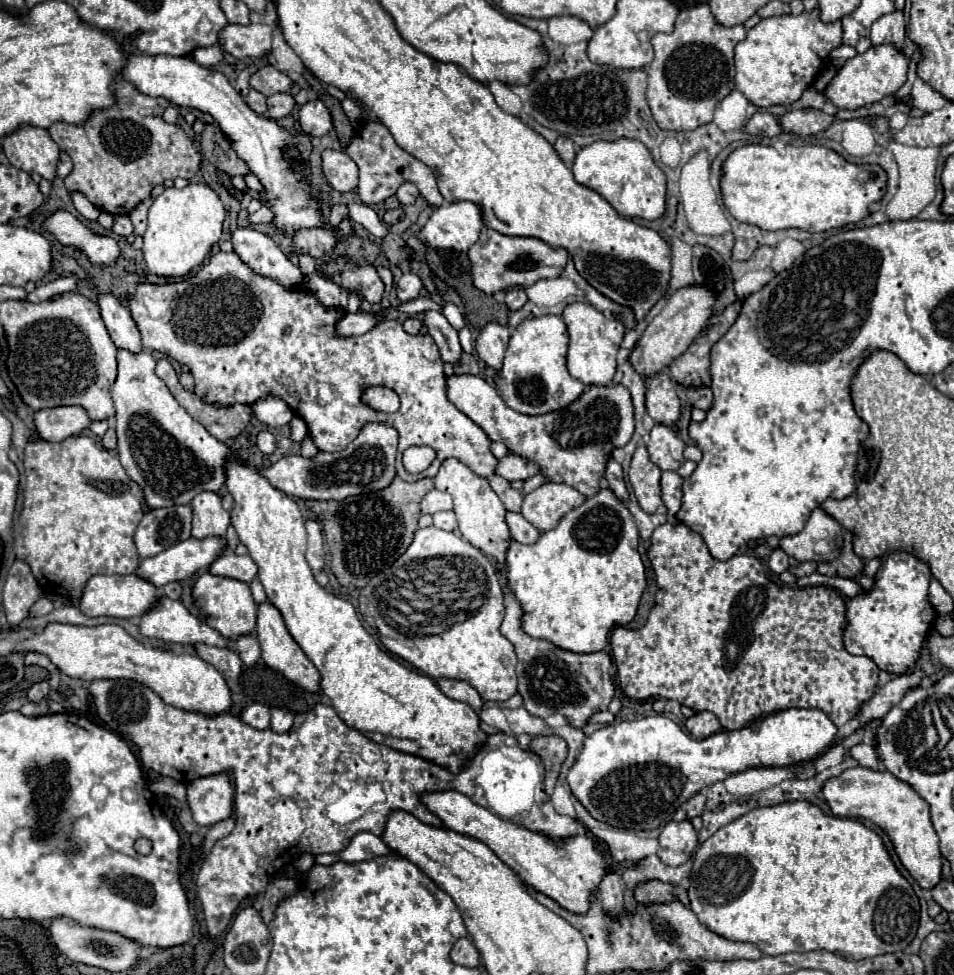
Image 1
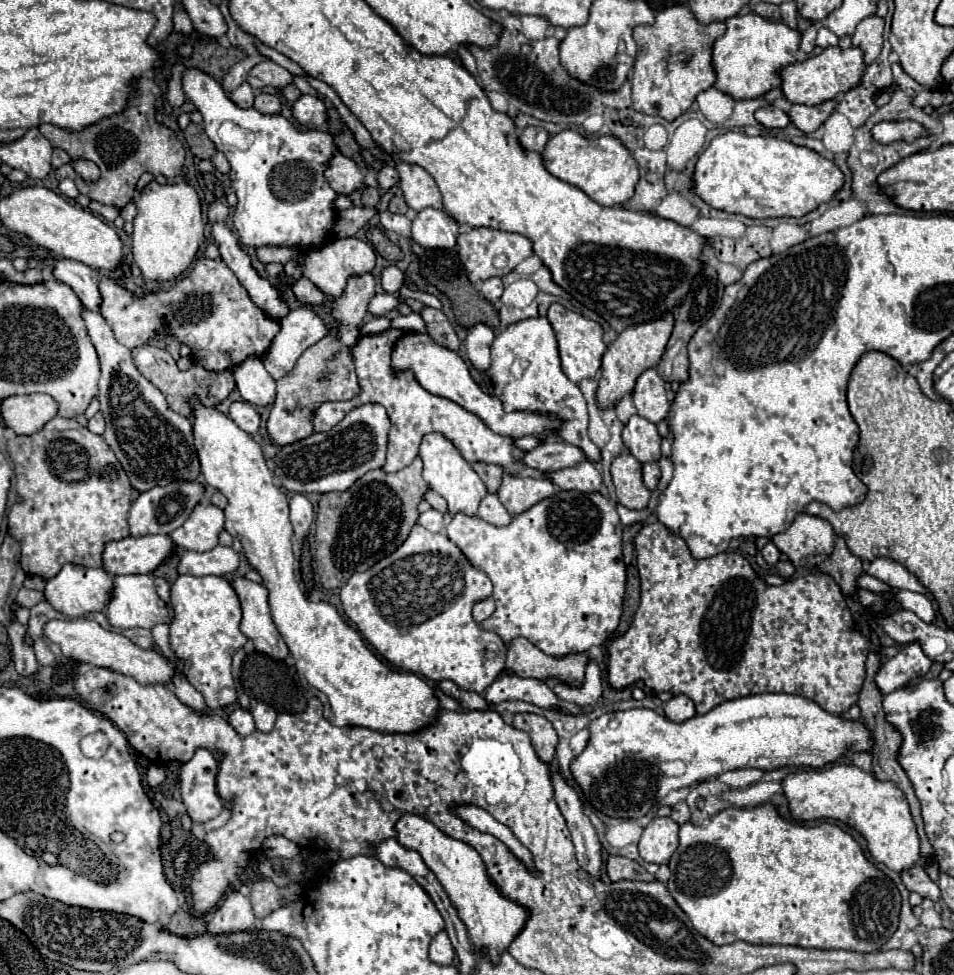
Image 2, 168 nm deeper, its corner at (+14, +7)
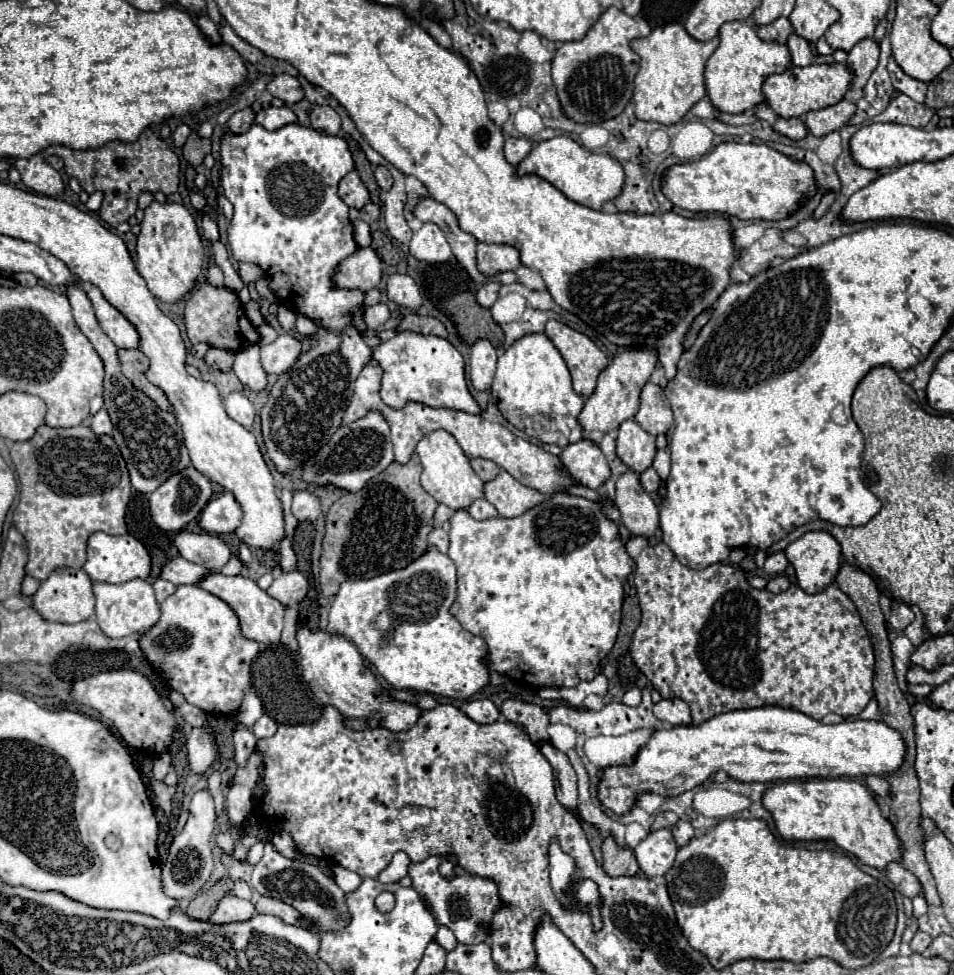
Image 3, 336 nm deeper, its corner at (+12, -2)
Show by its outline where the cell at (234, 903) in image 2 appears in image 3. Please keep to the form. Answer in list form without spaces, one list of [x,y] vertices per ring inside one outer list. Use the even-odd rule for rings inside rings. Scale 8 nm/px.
[[[228,893],[228,895],[224,895],[224,897],[218,901],[214,913],[210,915],[210,921],[212,921],[212,923],[246,921],[246,919],[250,919],[254,913],[256,913],[256,909],[254,909],[254,905],[252,905],[250,901],[240,899],[240,897],[236,897],[236,895],[230,895],[230,893]]]

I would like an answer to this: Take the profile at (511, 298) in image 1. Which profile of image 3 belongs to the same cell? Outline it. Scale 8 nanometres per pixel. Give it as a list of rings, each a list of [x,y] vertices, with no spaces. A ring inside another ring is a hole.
[[[486,283],[478,289],[476,293],[476,299],[482,307],[492,307],[494,301],[498,299],[498,289],[500,289],[500,283]]]

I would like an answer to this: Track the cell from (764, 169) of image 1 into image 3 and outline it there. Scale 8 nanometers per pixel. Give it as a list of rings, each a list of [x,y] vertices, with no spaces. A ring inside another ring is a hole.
[[[720,143],[698,161],[672,165],[662,179],[662,193],[680,209],[724,213],[740,219],[776,221],[798,209],[804,195],[816,191],[812,169],[760,143]]]

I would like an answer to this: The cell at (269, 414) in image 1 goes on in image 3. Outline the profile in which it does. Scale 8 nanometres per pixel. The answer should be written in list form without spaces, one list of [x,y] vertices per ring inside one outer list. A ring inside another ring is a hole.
[[[250,345],[248,349],[236,353],[236,361],[232,369],[238,375],[238,379],[246,383],[252,391],[262,391],[266,387],[266,373],[260,365],[258,345]]]

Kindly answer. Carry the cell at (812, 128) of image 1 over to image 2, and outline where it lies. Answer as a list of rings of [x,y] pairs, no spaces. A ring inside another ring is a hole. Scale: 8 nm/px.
[[[834,100],[822,102],[818,106],[806,106],[806,104],[792,104],[792,108],[788,110],[788,116],[792,120],[792,124],[796,128],[800,128],[802,132],[814,132],[834,110]]]

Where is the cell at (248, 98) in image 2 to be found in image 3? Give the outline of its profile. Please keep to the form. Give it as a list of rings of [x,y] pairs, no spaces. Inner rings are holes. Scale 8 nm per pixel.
[[[242,109],[242,111],[234,113],[234,115],[228,119],[226,127],[228,127],[230,133],[246,133],[252,123],[254,123],[254,113],[252,113],[252,109]]]

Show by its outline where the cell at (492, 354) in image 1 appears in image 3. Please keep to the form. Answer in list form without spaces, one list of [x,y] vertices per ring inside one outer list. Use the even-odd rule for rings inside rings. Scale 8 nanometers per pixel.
[[[478,341],[470,355],[470,383],[476,391],[486,391],[492,385],[496,371],[496,351],[490,341]]]

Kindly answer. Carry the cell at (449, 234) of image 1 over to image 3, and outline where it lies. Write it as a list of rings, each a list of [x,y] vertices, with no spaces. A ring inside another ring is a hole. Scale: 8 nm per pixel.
[[[424,223],[414,233],[410,241],[410,255],[426,263],[446,263],[454,257],[444,233],[434,223]]]

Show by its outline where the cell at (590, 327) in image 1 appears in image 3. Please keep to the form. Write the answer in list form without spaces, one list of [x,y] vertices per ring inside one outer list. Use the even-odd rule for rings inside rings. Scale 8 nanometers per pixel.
[[[560,321],[546,323],[546,337],[564,357],[572,373],[574,391],[580,397],[588,397],[596,387],[600,371],[608,365],[606,355],[586,335],[570,329]]]

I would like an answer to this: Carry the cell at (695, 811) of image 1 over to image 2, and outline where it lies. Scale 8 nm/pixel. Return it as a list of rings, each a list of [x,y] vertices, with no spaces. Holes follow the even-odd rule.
[[[686,800],[678,802],[676,806],[672,806],[672,814],[670,814],[670,818],[672,818],[674,822],[678,822],[678,824],[684,824],[684,822],[690,820],[690,810],[688,810]]]

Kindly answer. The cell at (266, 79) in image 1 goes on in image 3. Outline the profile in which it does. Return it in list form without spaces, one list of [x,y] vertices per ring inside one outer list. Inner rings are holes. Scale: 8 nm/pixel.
[[[276,75],[268,83],[268,91],[272,93],[272,97],[282,99],[286,105],[294,105],[304,99],[304,89],[300,87],[300,81],[292,75]]]

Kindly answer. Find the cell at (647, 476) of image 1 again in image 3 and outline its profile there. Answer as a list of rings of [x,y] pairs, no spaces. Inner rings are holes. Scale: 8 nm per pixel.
[[[626,471],[616,481],[616,499],[622,523],[632,535],[652,537],[658,529],[658,509],[652,497],[642,489],[634,471]]]

